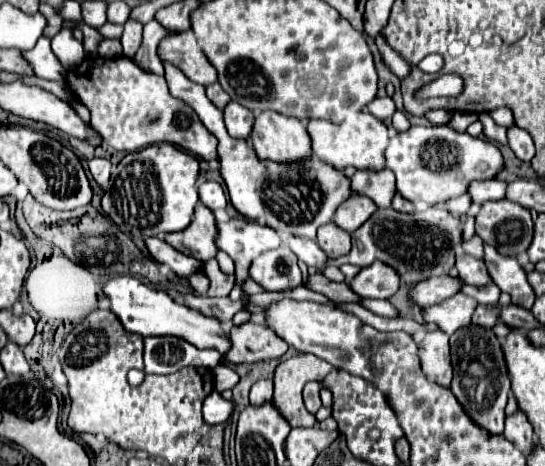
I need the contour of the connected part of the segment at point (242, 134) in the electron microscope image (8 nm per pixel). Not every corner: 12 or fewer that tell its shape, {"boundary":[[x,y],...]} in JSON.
{"boundary":[[238,102],[224,108],[226,130],[232,138],[248,140],[254,112]]}

